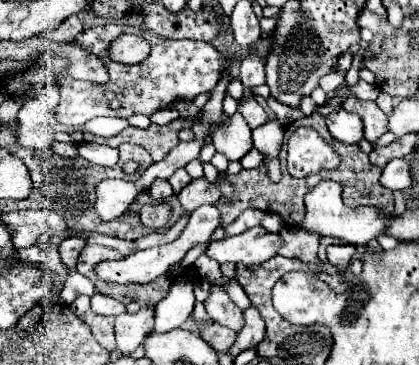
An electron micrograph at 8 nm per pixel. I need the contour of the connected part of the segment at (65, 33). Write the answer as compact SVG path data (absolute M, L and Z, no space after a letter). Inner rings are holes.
M71 16L69 20L65 20L65 24L61 24L59 30L53 32L53 40L57 40L57 42L73 42L81 32L83 32L83 24L81 24L79 16Z

